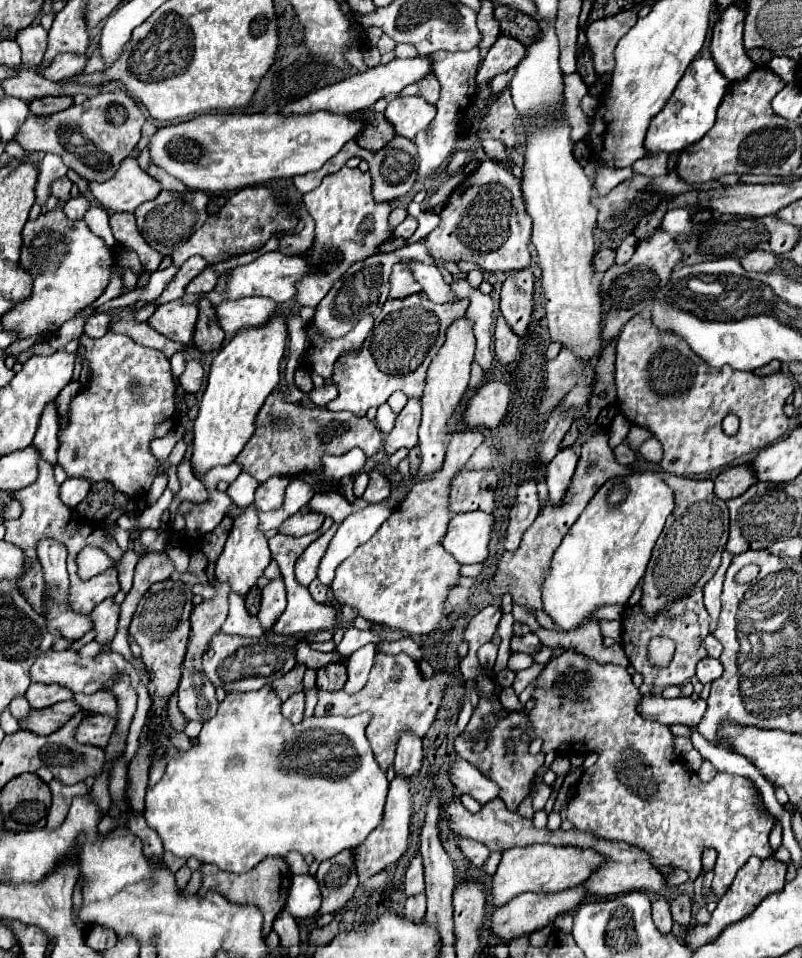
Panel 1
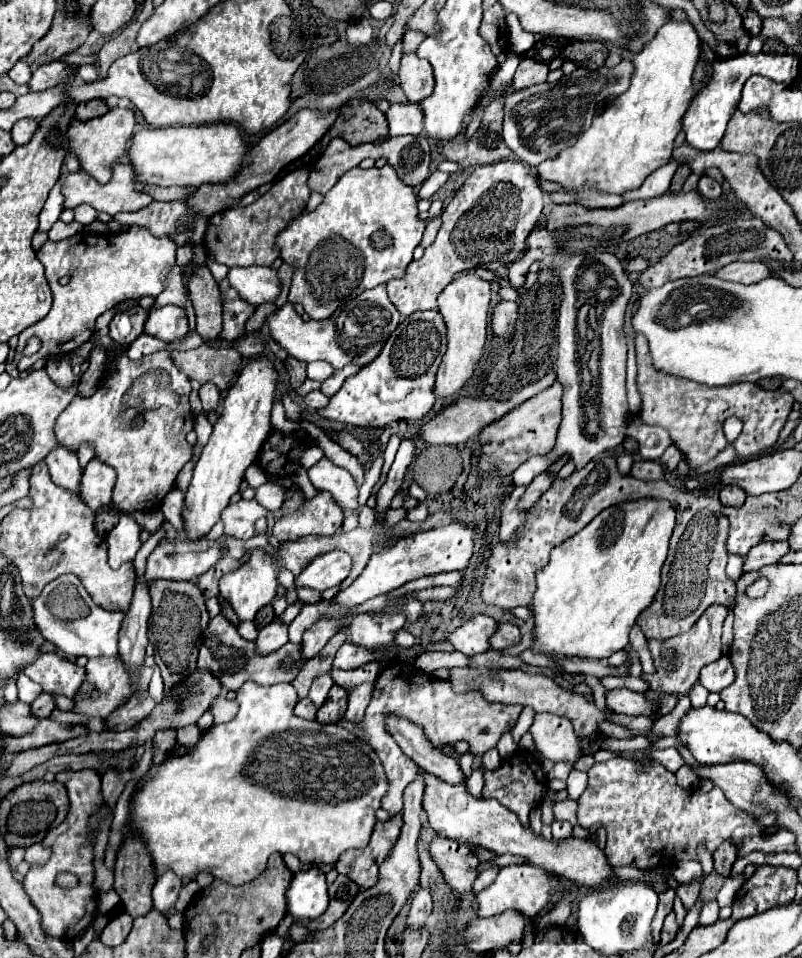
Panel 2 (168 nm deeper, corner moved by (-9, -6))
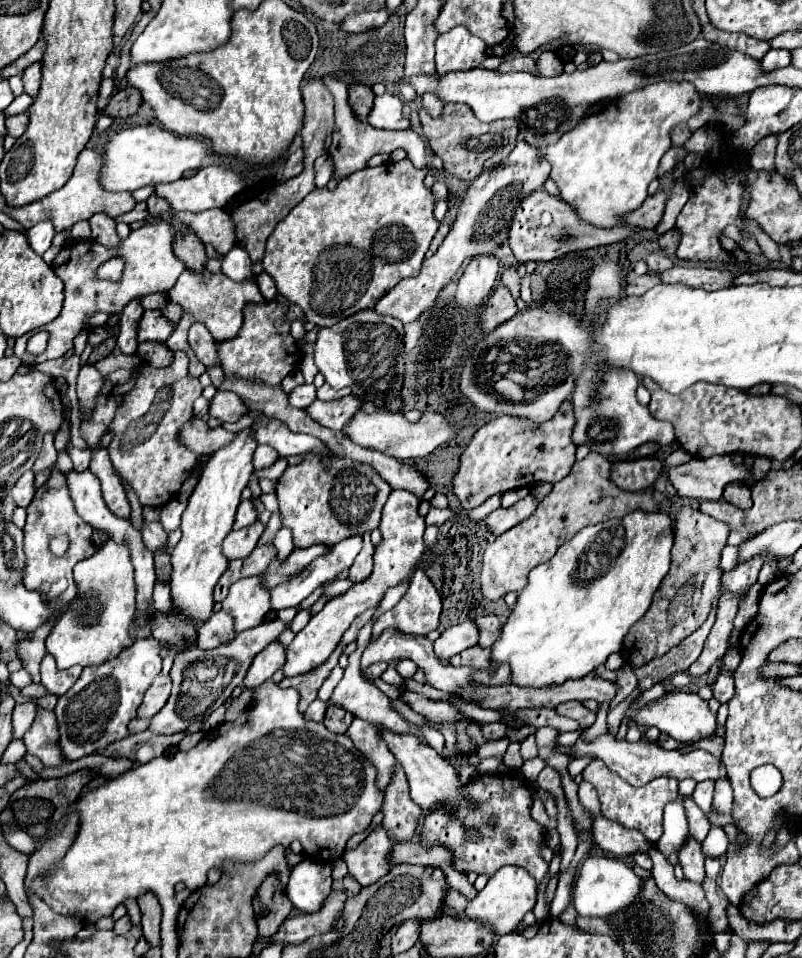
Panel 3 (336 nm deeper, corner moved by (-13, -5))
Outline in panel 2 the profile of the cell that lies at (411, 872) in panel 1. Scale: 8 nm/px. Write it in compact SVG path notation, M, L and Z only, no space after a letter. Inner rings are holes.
M420 889L420 891L416 891L416 895L412 899L406 925L412 927L412 929L422 929L426 925L426 919L428 919L430 913L432 913L430 889Z

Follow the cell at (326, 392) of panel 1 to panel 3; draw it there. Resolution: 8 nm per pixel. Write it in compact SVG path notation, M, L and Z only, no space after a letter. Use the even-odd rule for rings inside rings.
M302 384L302 386L294 388L288 396L290 396L290 404L294 404L298 408L308 408L316 400L316 386L314 384Z

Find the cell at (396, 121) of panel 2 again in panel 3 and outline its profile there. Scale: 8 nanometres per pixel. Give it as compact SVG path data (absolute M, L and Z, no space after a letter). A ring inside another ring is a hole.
M388 92L376 98L368 124L374 128L384 128L384 130L410 128L410 120L404 116L404 110L402 110L402 100Z

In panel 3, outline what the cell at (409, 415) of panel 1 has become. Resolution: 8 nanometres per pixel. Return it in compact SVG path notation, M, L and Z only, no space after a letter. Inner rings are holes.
M392 490L388 496L388 502L382 508L382 520L378 524L382 540L380 544L374 546L372 574L366 580L354 584L344 594L330 598L324 604L324 608L310 618L306 628L296 634L292 644L286 648L284 676L298 676L326 662L358 614L362 614L368 608L376 608L384 598L384 594L388 592L388 588L408 582L414 570L432 564L432 550L424 542L424 528L426 528L426 522L422 516L418 516L418 498L408 490Z

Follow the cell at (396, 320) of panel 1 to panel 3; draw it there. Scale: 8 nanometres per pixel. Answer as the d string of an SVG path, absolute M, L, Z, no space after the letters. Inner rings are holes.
M350 394L330 402L316 400L314 404L310 404L310 408L306 408L306 412L310 412L310 416L320 424L324 424L326 428L342 430L350 424L350 420L354 418L354 414L360 410L362 404L364 400L360 400L356 394Z

